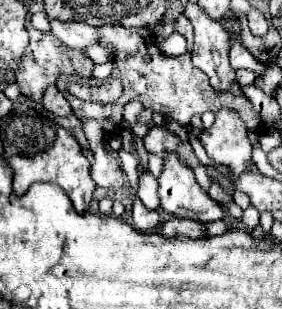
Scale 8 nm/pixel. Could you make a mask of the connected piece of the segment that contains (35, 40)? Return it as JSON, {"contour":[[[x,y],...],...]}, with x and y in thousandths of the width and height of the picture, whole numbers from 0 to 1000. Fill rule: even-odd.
{"contour":[[[99,78],[92,97],[106,110],[99,175],[85,175],[85,194],[71,201],[71,220],[57,233],[57,272],[71,278],[78,311],[92,311],[121,330],[149,330],[156,291],[170,278],[199,272],[206,246],[220,246],[220,239],[277,239],[291,252],[326,252],[326,227],[340,207],[298,168],[270,168],[255,155],[234,155],[199,117],[184,117],[184,104],[142,104],[113,78]]]}

